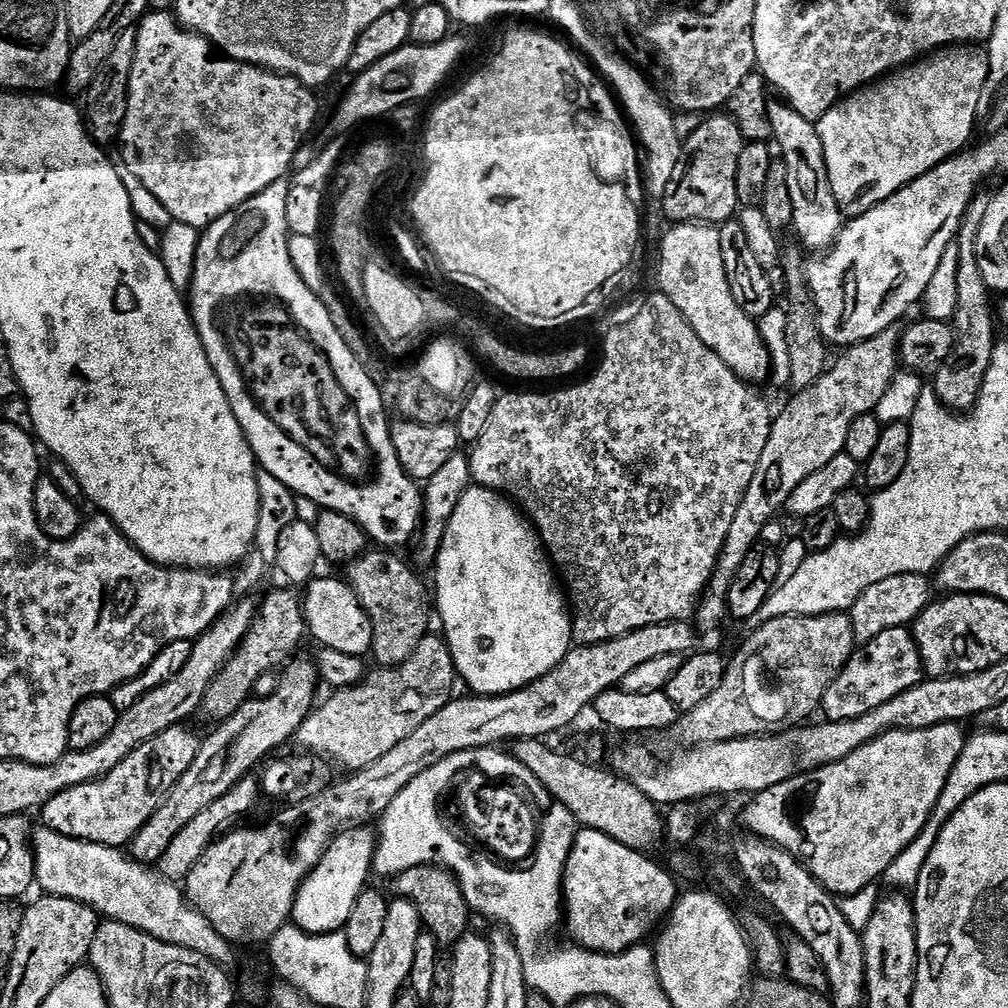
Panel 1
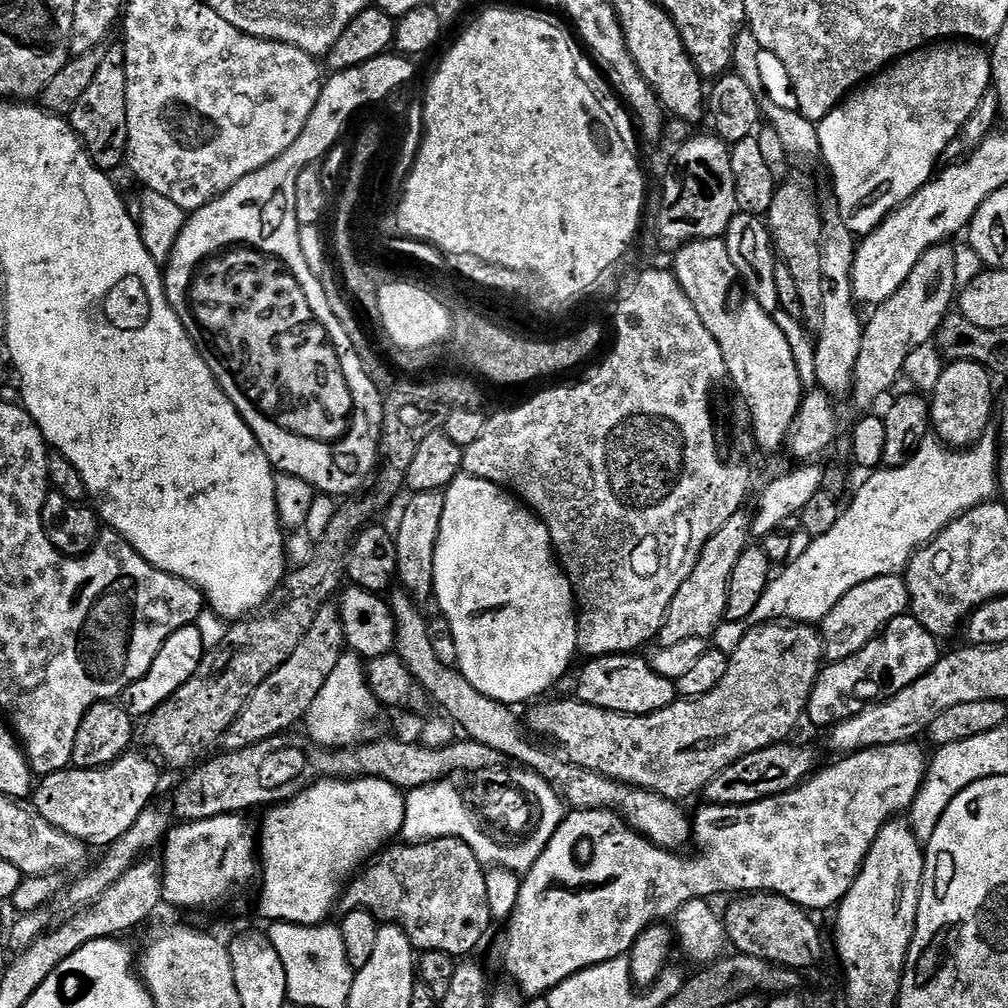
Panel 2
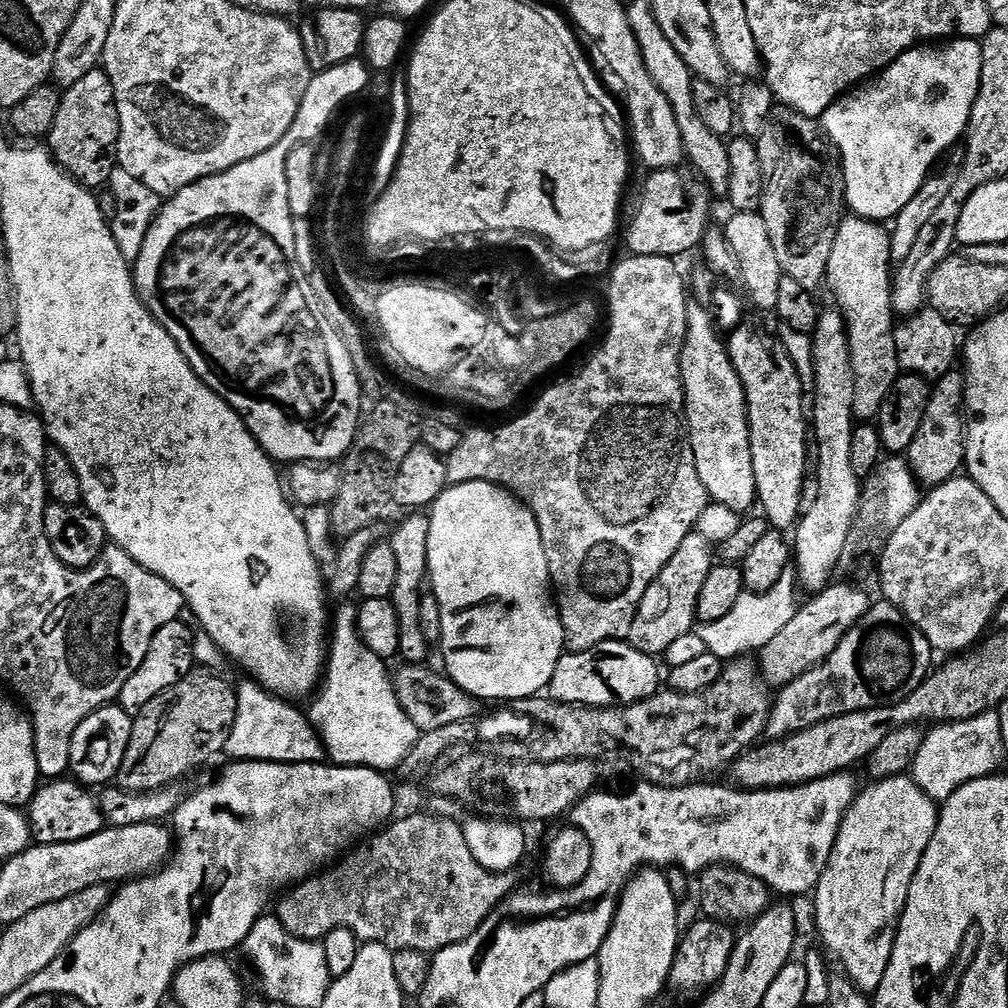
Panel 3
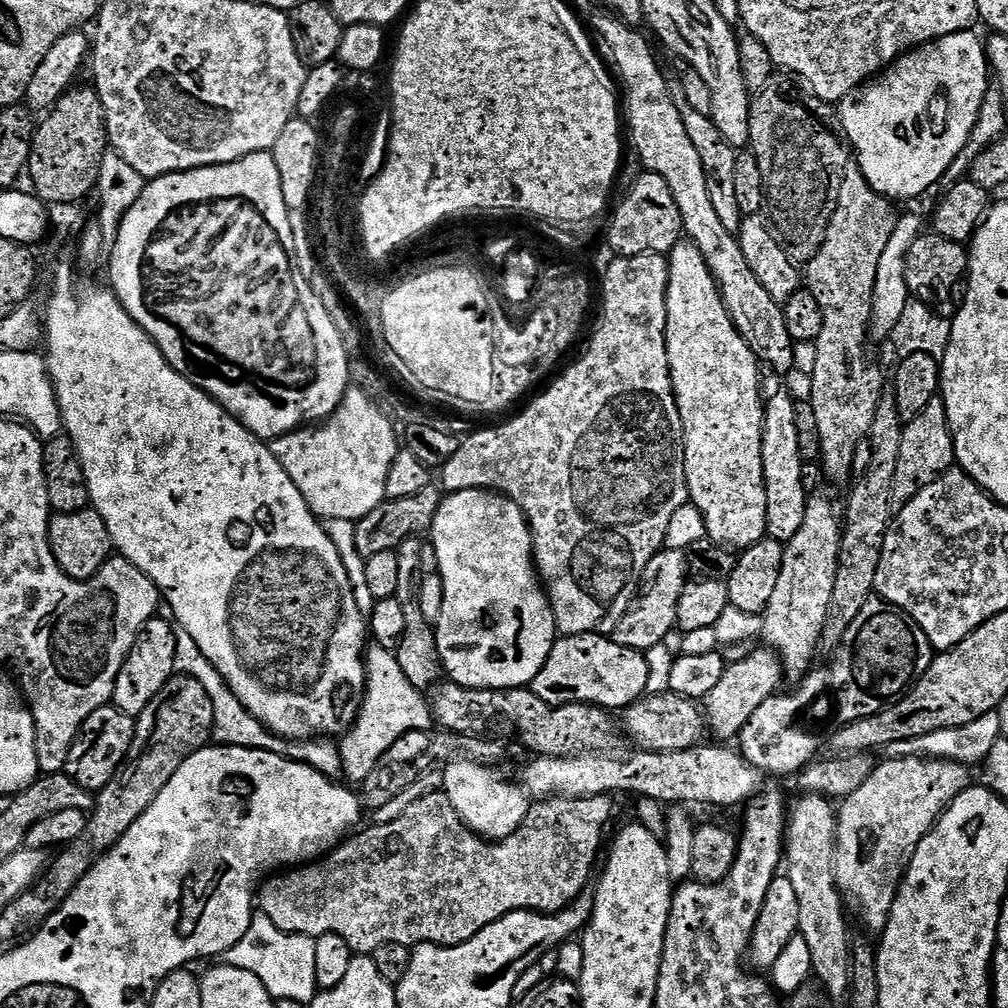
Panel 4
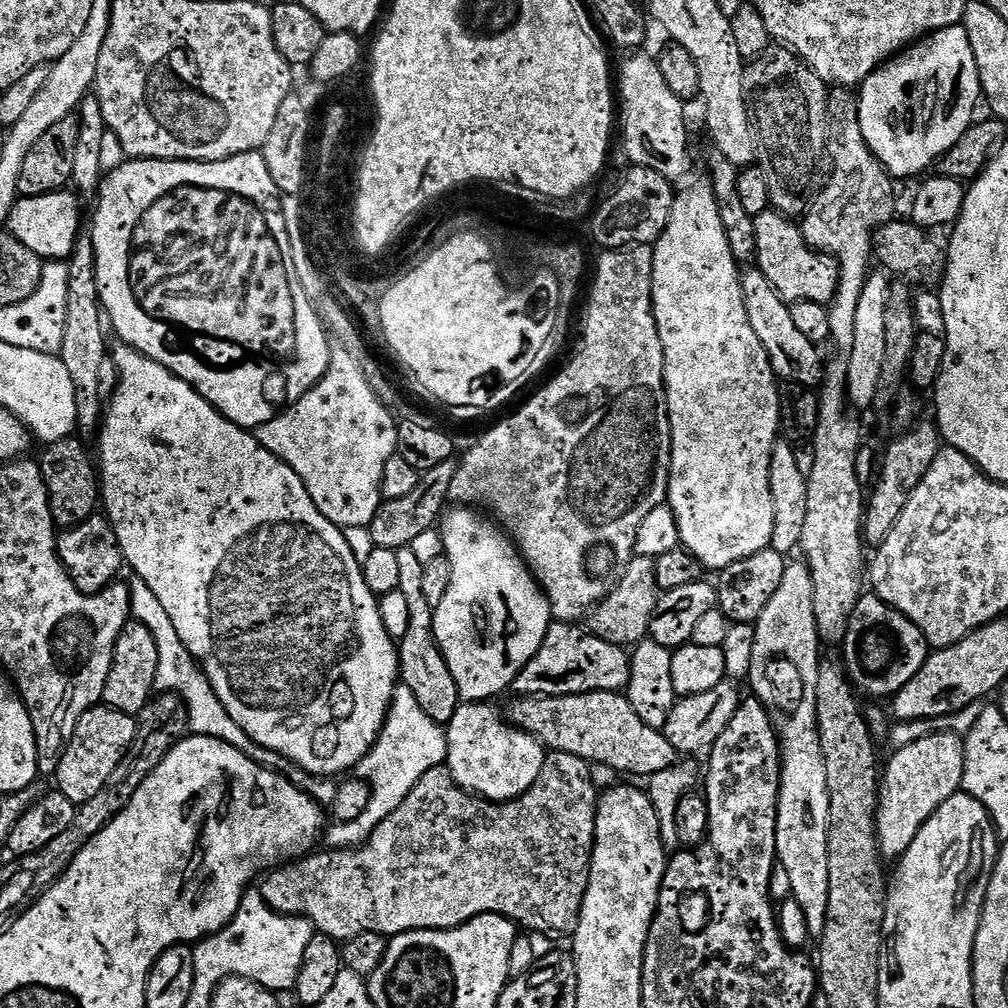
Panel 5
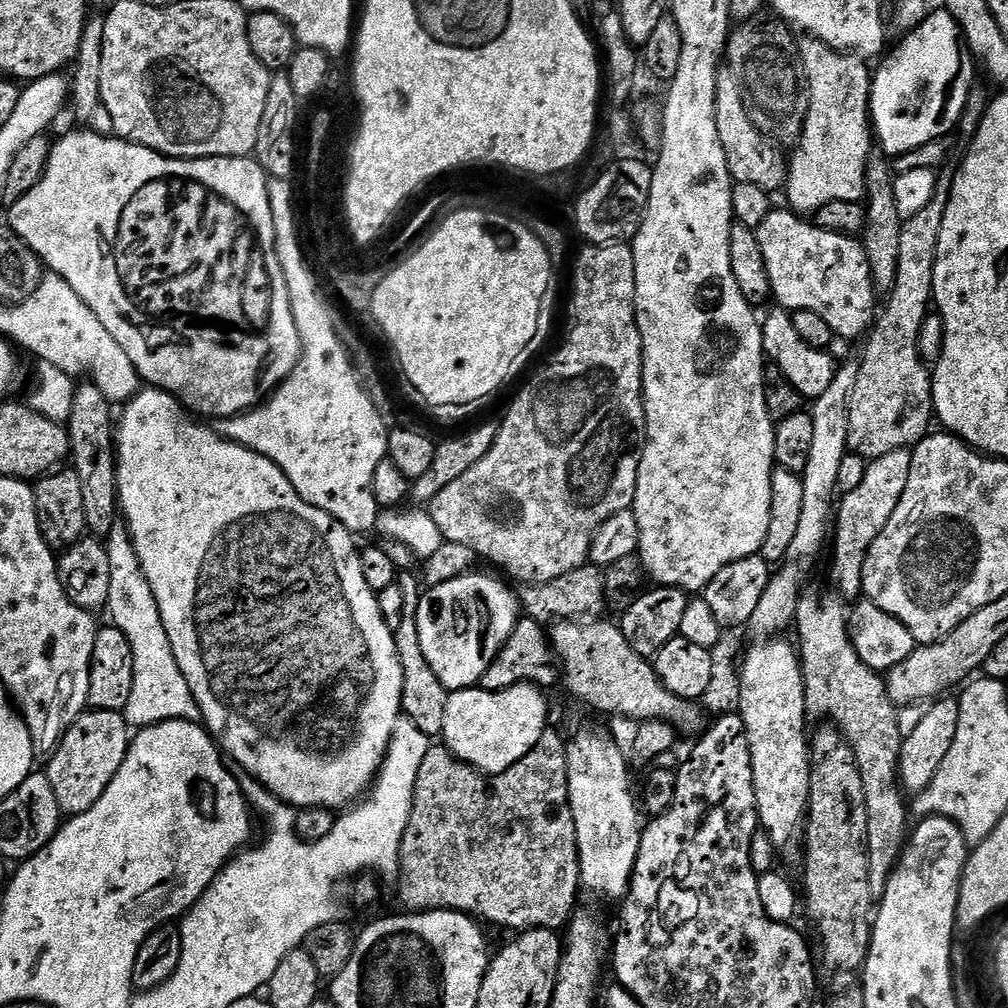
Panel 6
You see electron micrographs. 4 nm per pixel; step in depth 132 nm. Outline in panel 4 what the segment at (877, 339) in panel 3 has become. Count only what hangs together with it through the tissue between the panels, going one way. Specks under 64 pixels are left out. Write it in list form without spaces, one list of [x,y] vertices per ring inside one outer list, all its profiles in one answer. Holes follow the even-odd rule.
[[[848,167],[842,190],[838,190],[838,202],[828,223],[822,246],[814,259],[806,265],[807,291],[812,292],[814,298],[818,298],[818,306],[822,306],[822,334],[818,334],[816,339],[817,357],[810,382],[812,416],[816,419],[816,436],[820,439],[818,460],[823,467],[823,475],[828,480],[844,480],[853,475],[855,447],[858,442],[869,439],[874,412],[886,389],[886,376],[884,380],[879,366],[868,357],[868,344],[870,345],[874,278],[878,274],[878,262],[886,251],[886,242],[890,242],[890,234],[894,234],[898,219],[898,212],[892,208],[895,208],[893,201],[875,192],[860,173],[859,167]]]

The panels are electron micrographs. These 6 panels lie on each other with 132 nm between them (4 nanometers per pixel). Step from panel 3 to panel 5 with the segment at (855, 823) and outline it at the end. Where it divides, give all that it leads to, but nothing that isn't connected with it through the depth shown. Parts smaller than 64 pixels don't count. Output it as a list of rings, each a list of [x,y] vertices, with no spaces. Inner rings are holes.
[[[935,732],[926,738],[918,738],[918,742],[910,742],[910,746],[897,748],[891,753],[888,769],[885,767],[880,781],[880,798],[876,806],[876,839],[880,845],[881,857],[899,858],[914,842],[918,830],[951,796],[961,791],[960,783],[964,773],[964,741],[954,732]]]

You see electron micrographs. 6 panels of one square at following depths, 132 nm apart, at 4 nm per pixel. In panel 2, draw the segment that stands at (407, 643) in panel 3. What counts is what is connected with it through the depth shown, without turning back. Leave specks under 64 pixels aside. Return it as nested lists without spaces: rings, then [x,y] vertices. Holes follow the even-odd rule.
[[[414,492],[407,497],[408,505],[400,512],[400,521],[394,527],[396,542],[396,580],[399,587],[413,600],[431,601],[434,572],[434,546],[440,533],[440,518],[444,509],[444,492]]]

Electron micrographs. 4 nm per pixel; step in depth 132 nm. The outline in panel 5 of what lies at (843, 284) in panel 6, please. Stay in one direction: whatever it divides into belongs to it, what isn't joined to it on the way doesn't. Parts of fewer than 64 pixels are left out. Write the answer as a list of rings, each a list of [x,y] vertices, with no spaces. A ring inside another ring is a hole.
[[[769,210],[756,217],[756,233],[758,234],[756,264],[760,272],[766,274],[770,286],[774,286],[776,293],[785,302],[805,300],[825,306],[832,303],[840,281],[840,267],[836,259],[811,248],[804,241],[799,227],[789,217],[781,216],[775,210]]]

